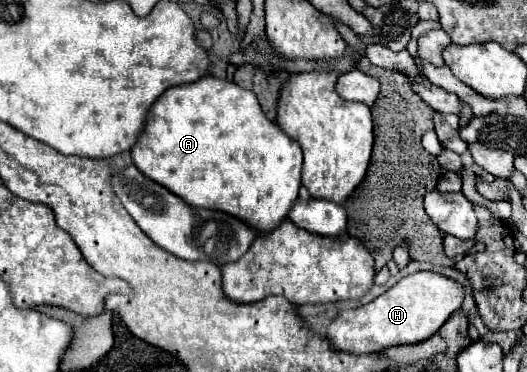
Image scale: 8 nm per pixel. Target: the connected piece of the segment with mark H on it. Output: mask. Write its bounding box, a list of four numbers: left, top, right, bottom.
[328,272,464,354]

